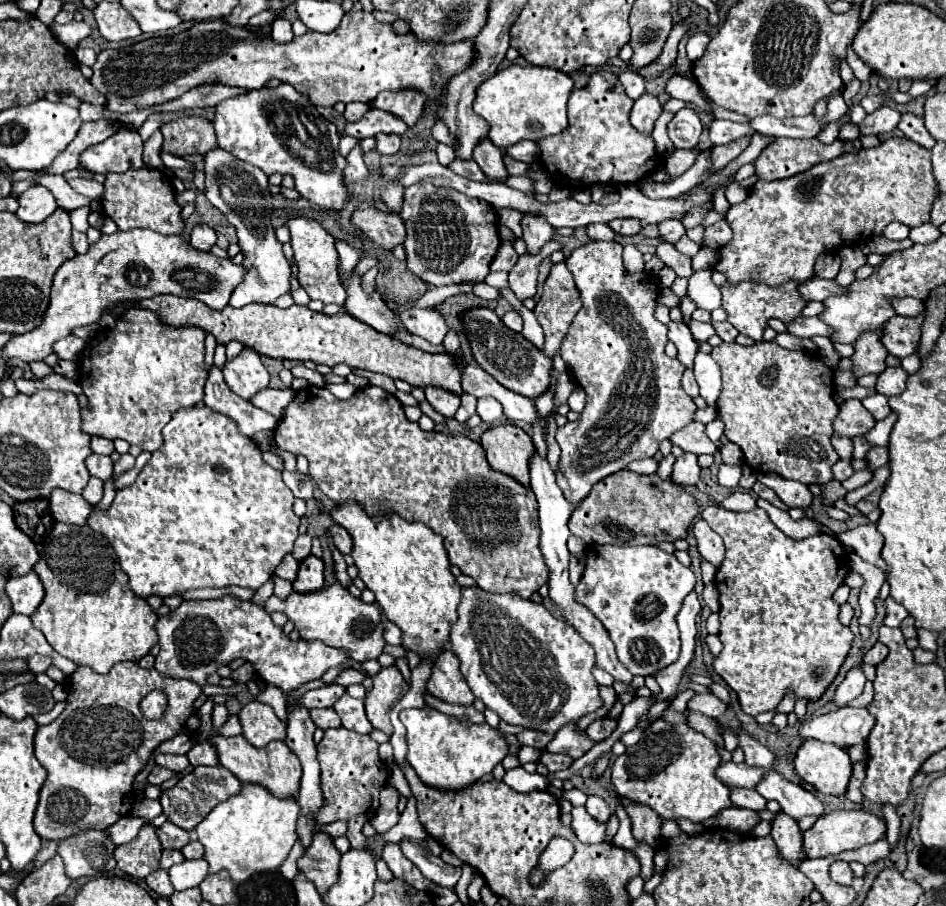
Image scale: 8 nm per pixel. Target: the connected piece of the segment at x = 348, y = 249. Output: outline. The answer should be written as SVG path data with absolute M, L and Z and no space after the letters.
M336 242L336 250L338 250L338 256L340 256L340 262L342 262L342 272L340 272L340 280L342 278L346 278L346 274L350 274L350 270L358 264L358 260L360 260L360 254L352 248L352 246L348 246L346 242Z

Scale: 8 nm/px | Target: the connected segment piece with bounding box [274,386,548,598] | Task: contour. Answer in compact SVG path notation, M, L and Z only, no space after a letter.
M306 386L302 390L298 390L296 398L286 406L286 410L284 410L284 414L282 414L282 418L280 418L278 426L276 426L274 438L276 438L276 444L282 450L288 450L292 454L302 454L302 456L308 458L308 464L310 464L308 474L310 474L310 478L336 504L344 504L348 500L354 500L374 520L382 520L382 518L386 518L390 514L400 514L400 518L404 518L406 522L424 522L428 528L432 528L436 534L440 534L444 538L444 548L446 548L446 552L450 556L450 562L454 566L458 566L466 576L472 576L482 590L496 592L496 594L506 594L506 592L516 590L516 592L520 592L520 596L530 598L530 594L534 590L538 590L542 584L548 582L548 566L544 564L544 558L542 558L540 548L538 548L540 532L538 532L538 504L534 500L534 492L522 488L522 484L518 484L514 478L490 470L482 444L478 444L478 442L474 442L474 440L470 440L466 436L446 436L446 434L440 434L440 432L434 432L434 430L432 432L420 430L418 422L410 422L404 416L404 408L398 402L398 398L392 398L392 394L386 394L382 388L376 388L376 386L360 388L360 390L356 390L356 394L350 400L342 402L336 396L332 396L326 388Z

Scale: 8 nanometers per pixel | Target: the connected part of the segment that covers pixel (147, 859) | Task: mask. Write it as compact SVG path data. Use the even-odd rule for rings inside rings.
M144 824L132 842L122 844L114 850L118 868L132 878L146 878L150 872L154 872L158 868L160 854L162 844L152 824Z

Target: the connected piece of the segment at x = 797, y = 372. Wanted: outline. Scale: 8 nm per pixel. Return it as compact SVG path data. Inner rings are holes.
M756 342L754 346L720 344L712 348L712 358L722 370L722 392L716 400L716 410L726 424L726 438L738 444L744 452L744 460L756 472L774 472L788 480L802 484L826 484L832 480L832 466L838 460L836 450L830 444L834 434L832 422L838 414L834 402L834 370L828 368L818 356L802 350L786 350L774 342Z

